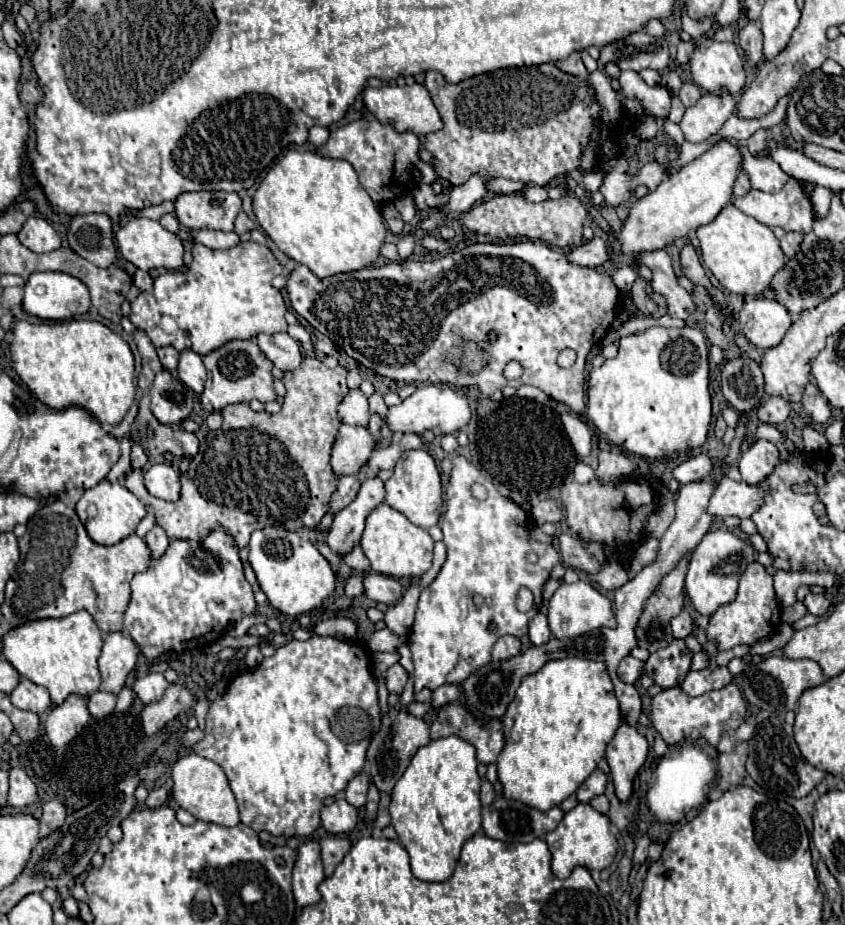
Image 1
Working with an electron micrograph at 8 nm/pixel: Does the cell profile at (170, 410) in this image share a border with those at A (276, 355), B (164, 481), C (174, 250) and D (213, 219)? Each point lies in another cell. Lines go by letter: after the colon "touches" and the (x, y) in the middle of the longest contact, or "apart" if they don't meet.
A: apart
B: apart
C: apart
D: apart

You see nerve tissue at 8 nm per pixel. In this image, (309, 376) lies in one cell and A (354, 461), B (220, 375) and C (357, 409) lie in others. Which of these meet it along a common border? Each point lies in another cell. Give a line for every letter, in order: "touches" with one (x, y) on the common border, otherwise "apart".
A: touches (331, 451)
B: touches (235, 404)
C: touches (339, 405)

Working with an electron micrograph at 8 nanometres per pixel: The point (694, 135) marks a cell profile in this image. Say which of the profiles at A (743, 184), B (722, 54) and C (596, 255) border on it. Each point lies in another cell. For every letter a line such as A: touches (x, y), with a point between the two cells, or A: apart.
A: apart
B: touches (719, 91)
C: apart

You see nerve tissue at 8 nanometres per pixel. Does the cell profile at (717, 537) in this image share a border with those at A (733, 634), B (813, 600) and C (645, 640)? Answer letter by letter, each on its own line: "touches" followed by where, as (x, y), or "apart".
A: touches (736, 590)
B: apart
C: touches (685, 575)

